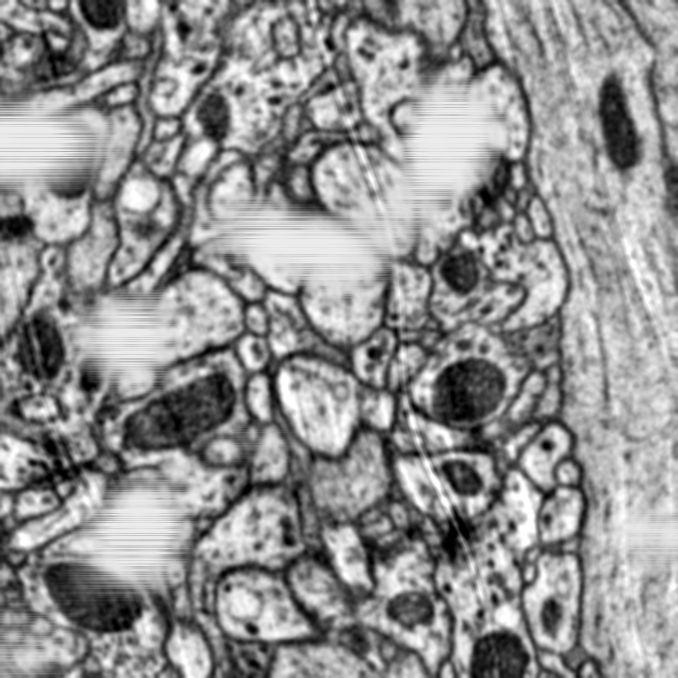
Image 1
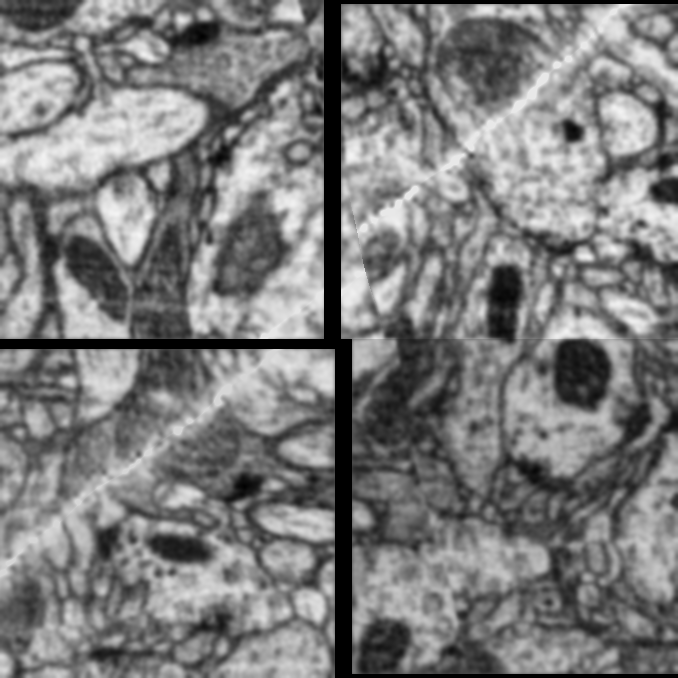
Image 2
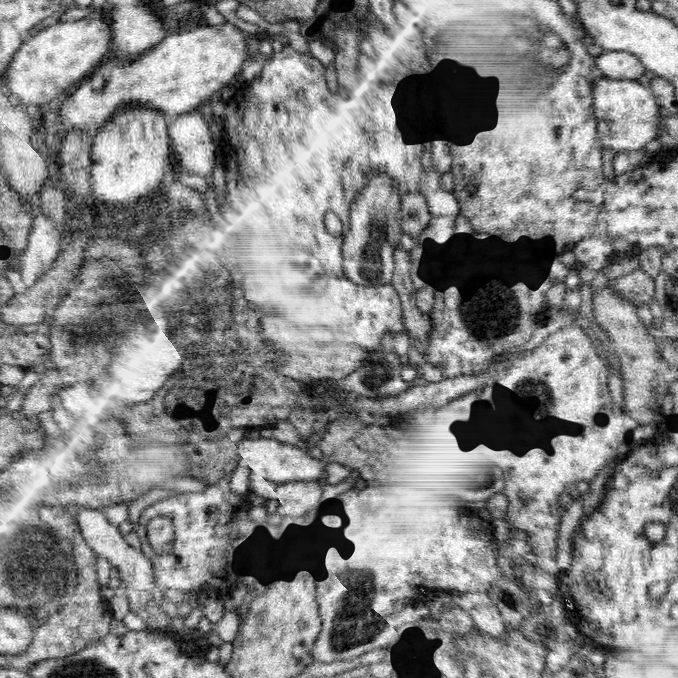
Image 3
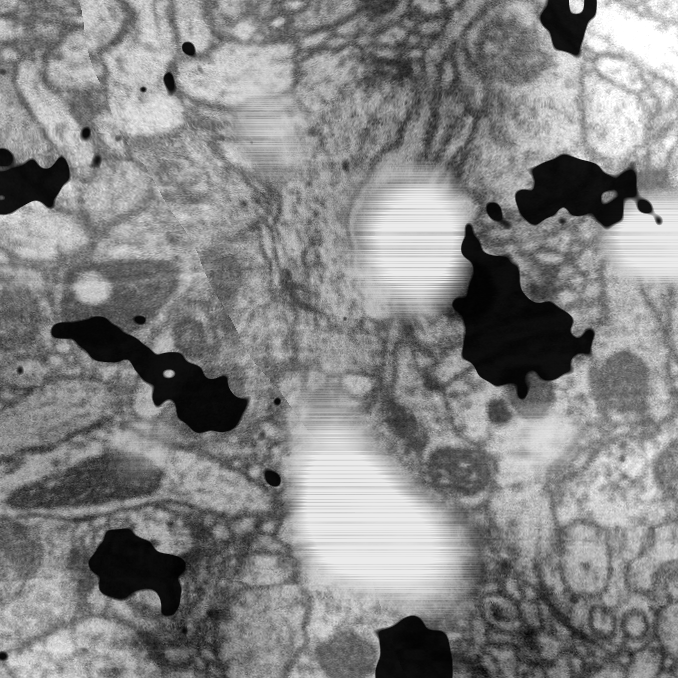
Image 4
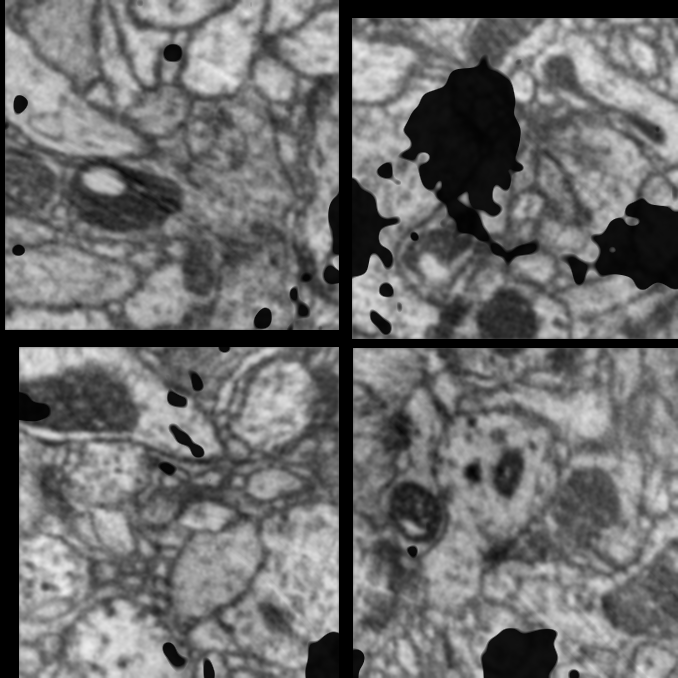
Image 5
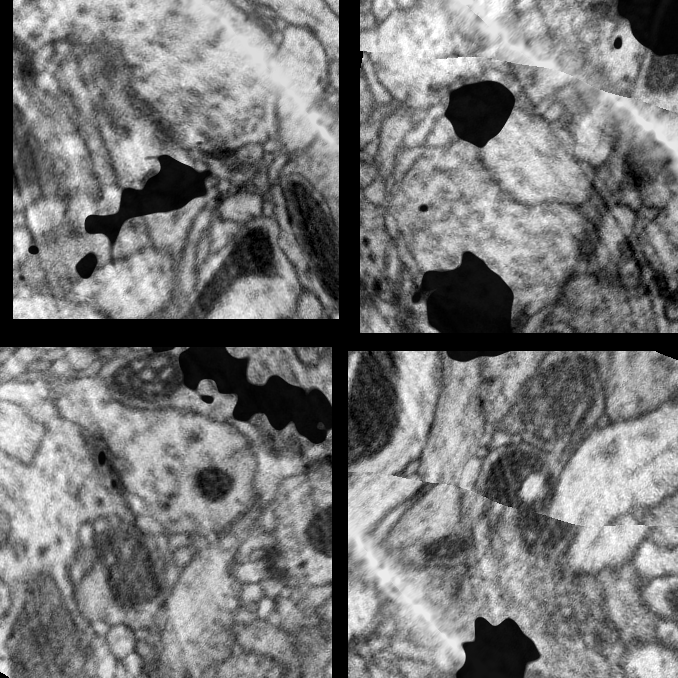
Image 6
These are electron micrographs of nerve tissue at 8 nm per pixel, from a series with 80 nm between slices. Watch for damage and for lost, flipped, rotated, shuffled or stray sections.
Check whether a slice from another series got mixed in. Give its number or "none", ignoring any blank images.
1

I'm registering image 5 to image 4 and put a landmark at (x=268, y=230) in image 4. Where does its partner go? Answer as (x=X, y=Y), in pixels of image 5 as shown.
(x=288, y=214)

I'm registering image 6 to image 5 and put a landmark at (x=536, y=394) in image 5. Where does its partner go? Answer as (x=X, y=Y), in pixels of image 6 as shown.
(x=244, y=533)

